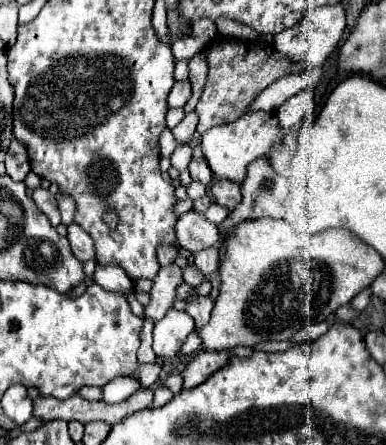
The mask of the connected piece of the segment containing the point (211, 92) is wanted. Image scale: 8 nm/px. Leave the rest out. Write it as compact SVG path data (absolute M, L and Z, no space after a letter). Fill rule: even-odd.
M258 40L245 43L244 41L210 43L208 49L202 49L202 53L206 55L208 61L208 81L204 85L202 99L196 105L196 113L200 117L198 133L204 133L214 125L234 121L238 115L246 111L250 101L270 83L290 73L300 73L308 69L306 63L296 63L286 55L278 53L274 47Z

